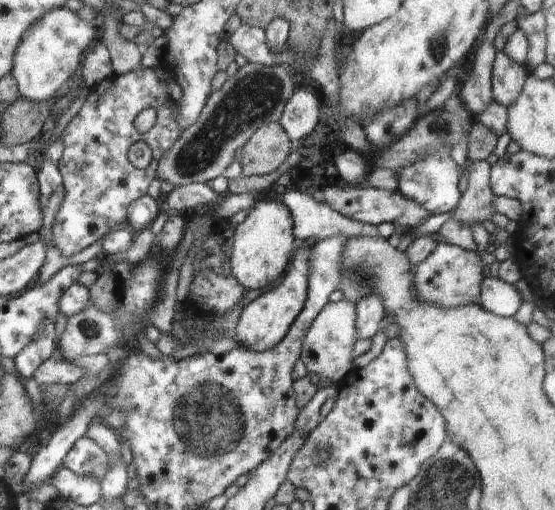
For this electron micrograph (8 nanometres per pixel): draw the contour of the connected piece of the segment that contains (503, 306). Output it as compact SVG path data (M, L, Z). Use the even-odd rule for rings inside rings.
M489 276L481 281L481 293L475 303L498 316L511 317L522 304L522 294L515 284Z

